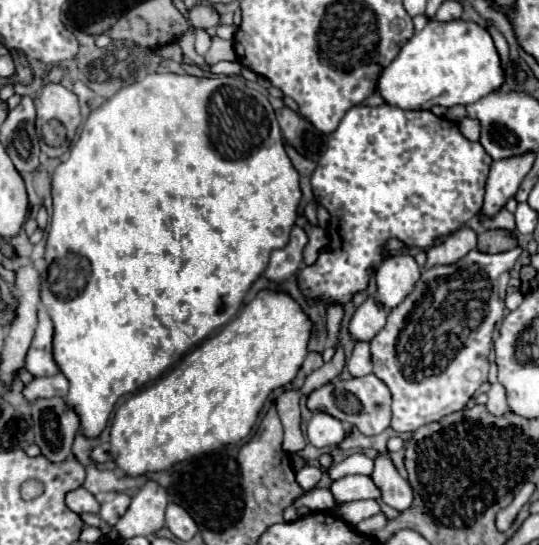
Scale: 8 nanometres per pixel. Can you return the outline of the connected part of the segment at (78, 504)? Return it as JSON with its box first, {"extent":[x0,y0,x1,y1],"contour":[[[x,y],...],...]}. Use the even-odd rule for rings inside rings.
{"extent":[67,488,101,514],"contour":[[[79,488],[79,490],[73,490],[71,494],[67,494],[67,506],[77,514],[85,514],[85,512],[97,514],[101,504],[95,500],[95,496],[91,492],[87,492],[85,488]]]}

